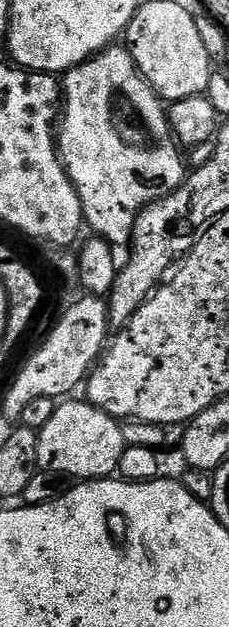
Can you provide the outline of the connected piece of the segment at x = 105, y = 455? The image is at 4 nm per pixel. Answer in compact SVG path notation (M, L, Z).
M62 401L55 406L52 417L48 419L48 423L42 426L41 430L38 431L38 466L43 472L49 473L51 476L54 475L71 475L74 481L93 481L96 479L104 479L113 476L118 469L118 462L122 456L123 451L126 450L127 445L122 436L122 429L119 420L115 419L114 416L108 414L106 411L102 411L99 407L92 406L89 401L81 401L82 403L66 403L70 401Z

